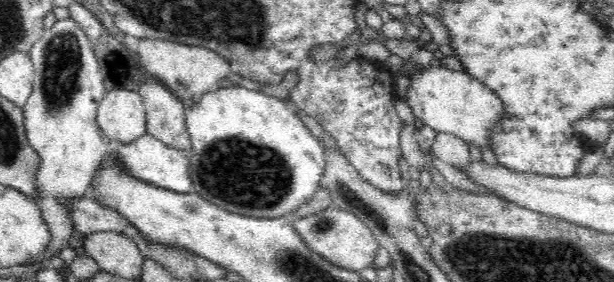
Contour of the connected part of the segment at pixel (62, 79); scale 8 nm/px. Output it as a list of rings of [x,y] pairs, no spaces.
[[[72,17],[57,20],[54,26],[44,30],[42,38],[34,43],[28,55],[34,65],[34,80],[32,94],[23,108],[24,126],[28,141],[39,158],[36,172],[38,194],[32,199],[42,211],[52,233],[52,242],[34,262],[18,264],[25,266],[58,256],[68,245],[75,231],[69,214],[71,202],[76,197],[90,194],[94,175],[106,153],[114,146],[98,125],[97,111],[107,91],[93,42],[80,24]]]

